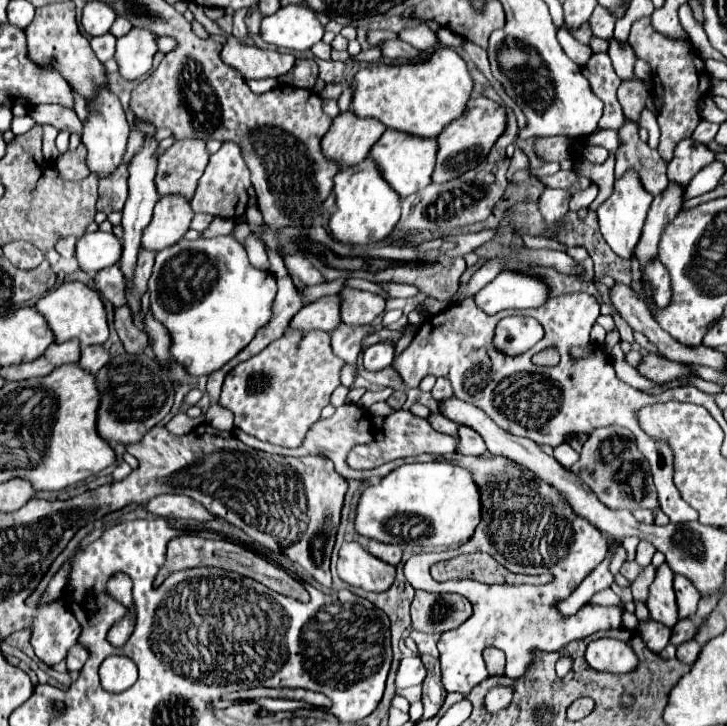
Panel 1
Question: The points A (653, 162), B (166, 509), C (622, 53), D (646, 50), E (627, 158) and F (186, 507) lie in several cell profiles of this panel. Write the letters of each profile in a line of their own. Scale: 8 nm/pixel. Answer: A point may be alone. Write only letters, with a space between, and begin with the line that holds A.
A E
B F
C
D

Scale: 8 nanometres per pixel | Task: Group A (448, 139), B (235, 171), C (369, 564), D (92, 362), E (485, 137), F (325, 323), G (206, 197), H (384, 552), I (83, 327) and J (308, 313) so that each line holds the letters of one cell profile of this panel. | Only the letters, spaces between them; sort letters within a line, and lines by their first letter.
A E
B G
C
D
F J
H
I

